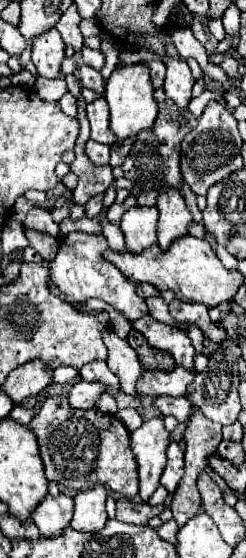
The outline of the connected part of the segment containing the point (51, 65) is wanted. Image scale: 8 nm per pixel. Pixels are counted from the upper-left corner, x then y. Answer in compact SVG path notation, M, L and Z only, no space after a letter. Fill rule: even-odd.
M51 28L31 40L33 44L33 64L37 66L39 74L45 78L59 78L61 62L65 58L65 44L63 38L59 38L57 28Z

